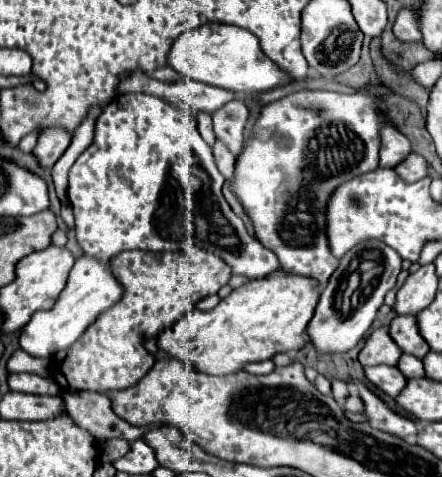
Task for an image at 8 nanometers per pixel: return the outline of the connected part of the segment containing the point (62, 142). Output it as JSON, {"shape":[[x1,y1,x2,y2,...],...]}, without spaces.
{"shape":[[53,126,51,130,45,128,39,136,39,142,37,142,33,154,39,158,39,162,43,166,51,168,59,160,59,156,67,150,69,142,71,142,71,134,65,128,61,128,61,126]]}

